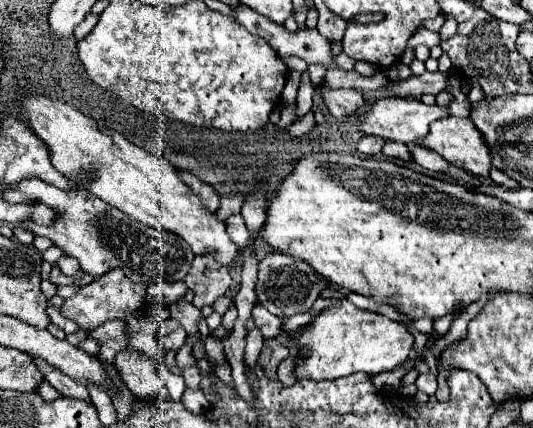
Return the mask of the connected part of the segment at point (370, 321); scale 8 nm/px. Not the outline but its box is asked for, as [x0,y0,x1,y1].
[275,299,413,381]

